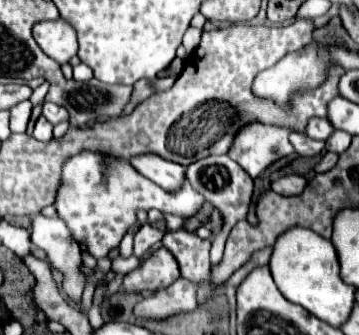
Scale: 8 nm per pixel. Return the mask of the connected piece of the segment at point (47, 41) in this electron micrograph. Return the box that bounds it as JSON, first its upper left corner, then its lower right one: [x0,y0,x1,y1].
[33,18,77,64]

